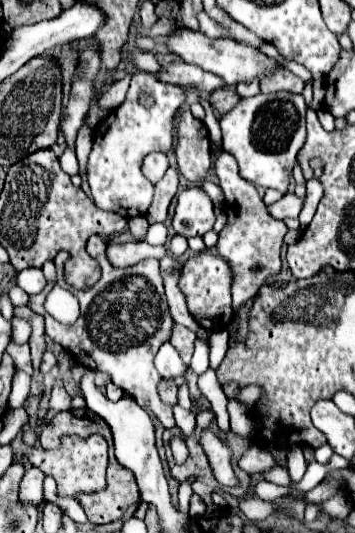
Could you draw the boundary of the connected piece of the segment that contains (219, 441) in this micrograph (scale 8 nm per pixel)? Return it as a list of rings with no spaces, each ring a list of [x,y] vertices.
[[[203,429],[201,437],[199,437],[199,445],[203,447],[203,451],[209,457],[215,479],[221,485],[237,487],[239,479],[235,477],[233,467],[231,467],[231,447],[227,445],[227,441],[221,435],[213,433],[211,429]]]

